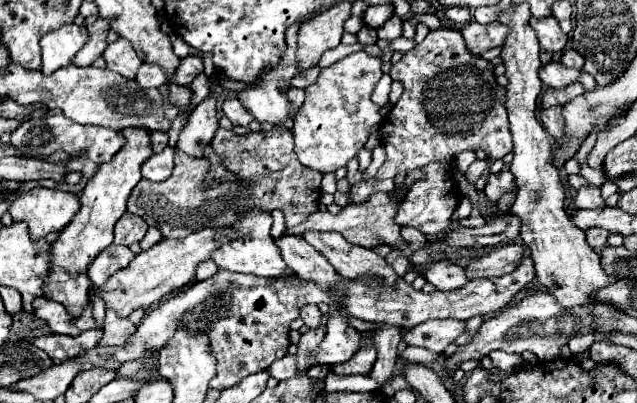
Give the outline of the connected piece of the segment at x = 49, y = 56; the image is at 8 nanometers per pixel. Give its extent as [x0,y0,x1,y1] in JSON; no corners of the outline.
[41,23,87,75]

